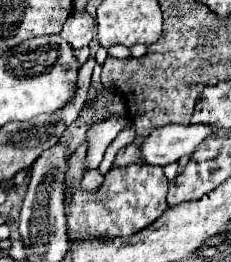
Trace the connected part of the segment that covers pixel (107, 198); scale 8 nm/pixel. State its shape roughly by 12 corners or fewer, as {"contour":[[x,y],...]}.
{"contour":[[86,141],[70,155],[70,239],[130,237],[166,211],[164,167],[112,169],[78,191]]}

